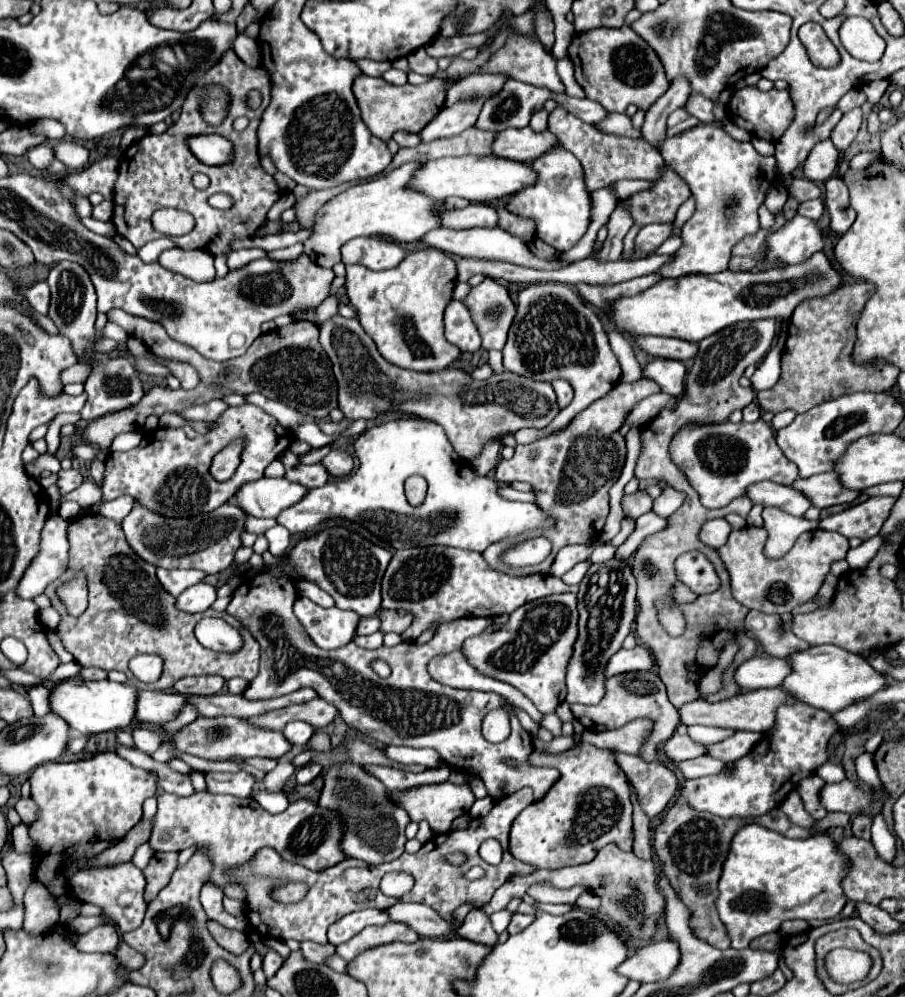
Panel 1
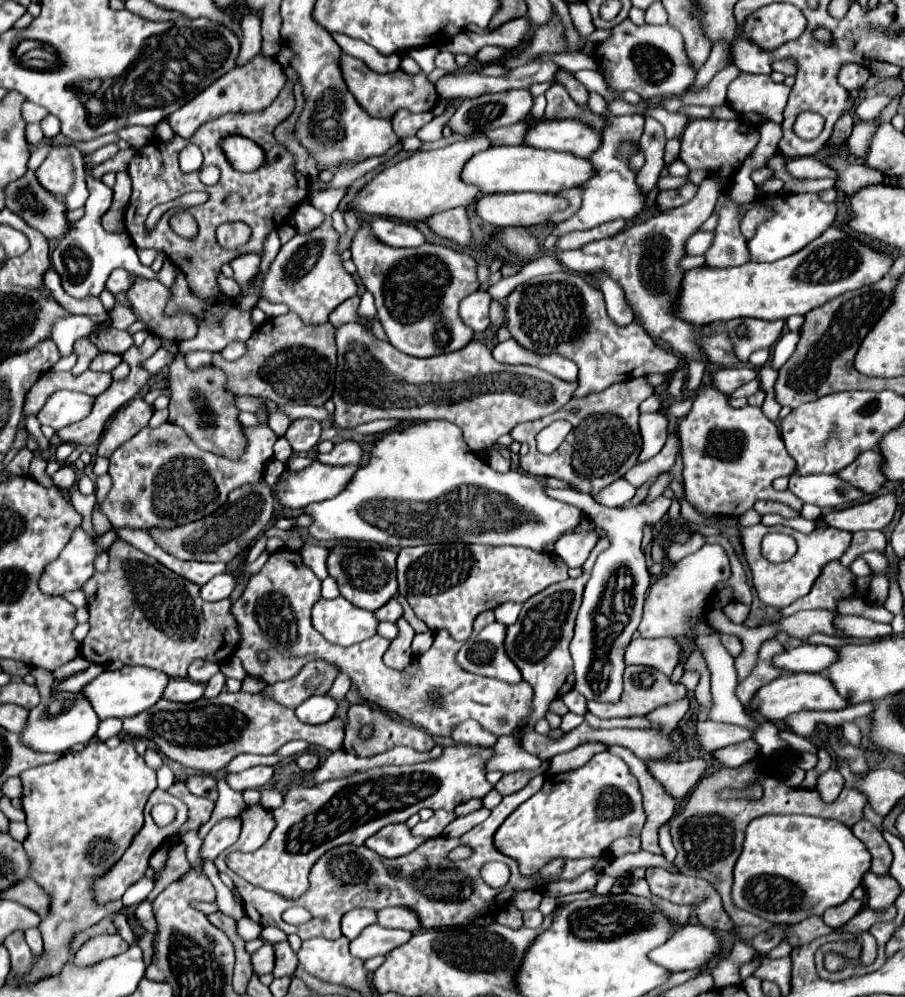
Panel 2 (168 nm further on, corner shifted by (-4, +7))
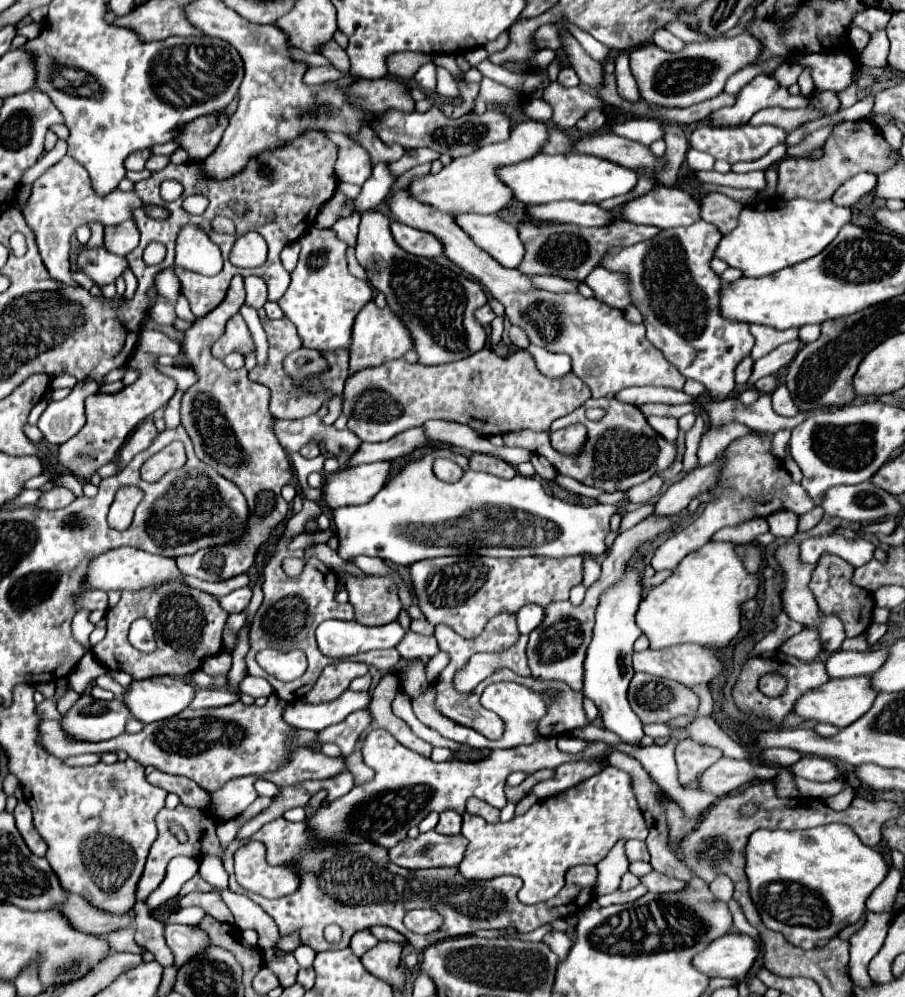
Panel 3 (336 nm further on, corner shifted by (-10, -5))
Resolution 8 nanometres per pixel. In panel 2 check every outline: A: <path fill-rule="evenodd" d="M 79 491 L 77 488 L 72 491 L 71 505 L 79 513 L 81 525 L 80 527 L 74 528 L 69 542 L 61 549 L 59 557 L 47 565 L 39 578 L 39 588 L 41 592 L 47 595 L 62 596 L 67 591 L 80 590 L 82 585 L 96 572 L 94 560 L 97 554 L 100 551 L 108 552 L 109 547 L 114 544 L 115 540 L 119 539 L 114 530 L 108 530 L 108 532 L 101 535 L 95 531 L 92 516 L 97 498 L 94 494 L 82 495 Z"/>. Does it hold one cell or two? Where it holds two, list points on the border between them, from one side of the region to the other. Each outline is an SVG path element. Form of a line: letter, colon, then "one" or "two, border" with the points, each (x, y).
A: two, border (79, 527), (95, 542), (99, 535)

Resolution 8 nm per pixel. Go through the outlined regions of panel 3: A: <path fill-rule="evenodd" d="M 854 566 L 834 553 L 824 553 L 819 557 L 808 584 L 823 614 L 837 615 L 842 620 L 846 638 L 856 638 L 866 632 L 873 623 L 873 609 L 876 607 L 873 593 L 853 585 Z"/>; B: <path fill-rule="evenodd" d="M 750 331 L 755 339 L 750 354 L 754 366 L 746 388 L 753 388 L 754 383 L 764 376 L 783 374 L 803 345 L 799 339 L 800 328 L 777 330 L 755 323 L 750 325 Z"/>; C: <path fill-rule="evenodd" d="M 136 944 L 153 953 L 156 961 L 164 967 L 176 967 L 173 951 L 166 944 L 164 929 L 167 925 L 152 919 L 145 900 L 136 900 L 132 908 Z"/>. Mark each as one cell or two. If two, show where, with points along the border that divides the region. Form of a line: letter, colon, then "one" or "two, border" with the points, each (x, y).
A: one
B: two, border (798, 337), (781, 343), (754, 361)
C: one

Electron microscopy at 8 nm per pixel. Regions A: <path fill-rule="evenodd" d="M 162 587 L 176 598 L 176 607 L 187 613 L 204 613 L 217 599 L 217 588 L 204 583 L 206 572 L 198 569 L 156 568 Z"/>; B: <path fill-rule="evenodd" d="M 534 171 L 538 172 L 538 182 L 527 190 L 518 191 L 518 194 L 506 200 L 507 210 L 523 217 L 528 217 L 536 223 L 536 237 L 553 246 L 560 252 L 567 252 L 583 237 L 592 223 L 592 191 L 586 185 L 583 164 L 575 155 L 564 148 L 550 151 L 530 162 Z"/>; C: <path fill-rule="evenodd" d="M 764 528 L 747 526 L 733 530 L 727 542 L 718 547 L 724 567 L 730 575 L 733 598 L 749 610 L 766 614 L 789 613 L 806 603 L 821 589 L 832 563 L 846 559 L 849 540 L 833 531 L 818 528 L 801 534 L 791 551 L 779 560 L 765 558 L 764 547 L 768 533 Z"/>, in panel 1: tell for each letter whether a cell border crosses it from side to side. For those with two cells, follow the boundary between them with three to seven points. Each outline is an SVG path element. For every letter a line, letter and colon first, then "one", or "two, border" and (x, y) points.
A: two, border (202, 582), (188, 586), (175, 597)
B: one
C: one

